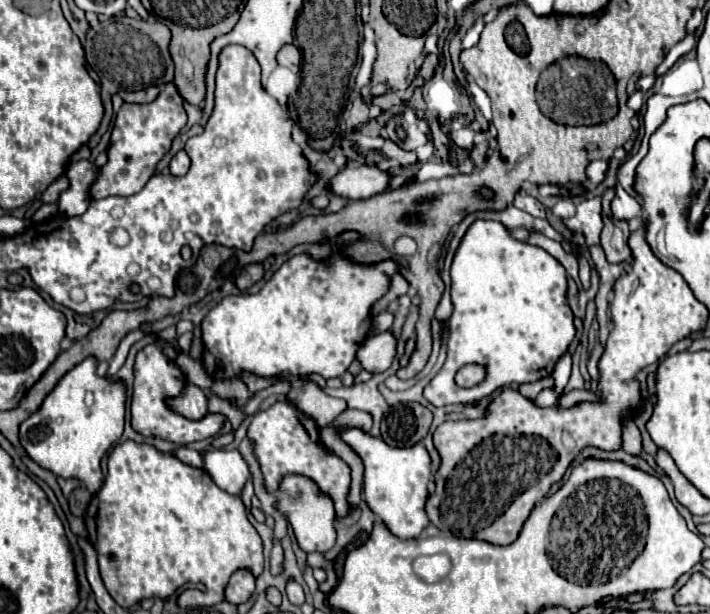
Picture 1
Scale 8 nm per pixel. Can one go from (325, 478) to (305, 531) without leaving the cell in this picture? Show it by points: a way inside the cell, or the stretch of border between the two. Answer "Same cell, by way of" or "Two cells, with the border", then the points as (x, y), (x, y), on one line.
Two cells, with the border (305, 477), (307, 479), (312, 479), (313, 483), (316, 483), (317, 491), (320, 491), (321, 495), (329, 496), (329, 499), (332, 499), (334, 510)

